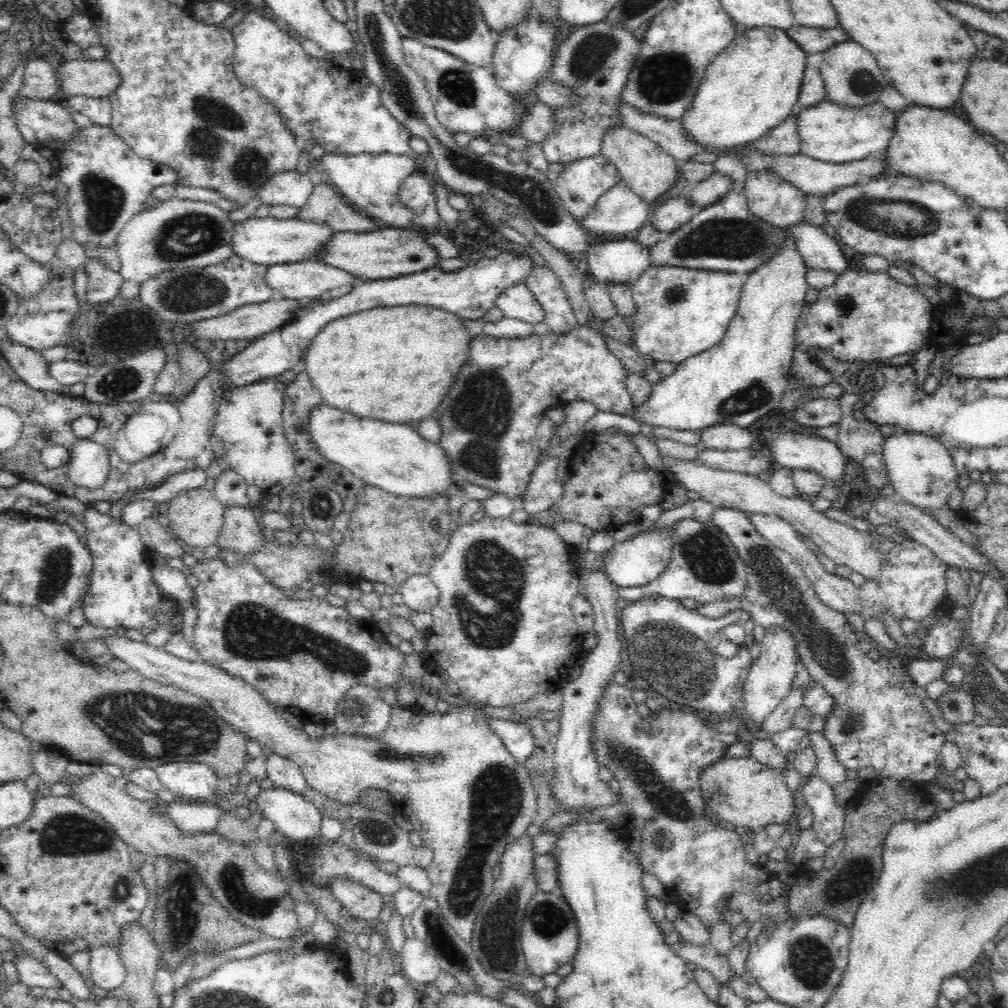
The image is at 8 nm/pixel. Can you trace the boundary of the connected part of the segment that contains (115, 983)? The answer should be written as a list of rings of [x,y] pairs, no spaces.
[[[112,944],[90,948],[89,950],[89,983],[104,990],[114,990],[118,988],[127,974],[118,951]]]

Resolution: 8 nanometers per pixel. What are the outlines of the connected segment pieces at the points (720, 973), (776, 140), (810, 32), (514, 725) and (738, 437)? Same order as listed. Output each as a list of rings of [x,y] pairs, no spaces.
[[[686,942],[680,943],[680,950],[677,953],[680,958],[687,963],[694,962],[697,967],[711,972],[719,984],[729,984],[728,979],[730,976],[734,976],[735,972],[730,967],[727,955],[714,949],[711,944],[706,944],[706,946],[693,946]]]
[[[797,110],[782,124],[773,126],[764,136],[753,141],[754,146],[764,154],[794,155],[800,153],[800,139],[797,125]]]
[[[792,25],[786,29],[806,54],[822,52],[832,45],[850,41],[850,35],[842,30],[840,25],[835,27],[808,27],[806,25]]]
[[[490,718],[489,724],[496,735],[504,741],[510,754],[520,763],[536,750],[537,740],[530,728],[521,722]]]
[[[715,424],[700,431],[702,442],[707,448],[714,450],[748,450],[753,443],[748,429],[738,425]]]

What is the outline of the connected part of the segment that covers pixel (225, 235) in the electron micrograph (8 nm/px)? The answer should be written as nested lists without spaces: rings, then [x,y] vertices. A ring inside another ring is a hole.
[[[172,198],[136,214],[118,234],[116,250],[122,279],[146,283],[165,270],[206,268],[230,259],[235,222],[210,202]]]

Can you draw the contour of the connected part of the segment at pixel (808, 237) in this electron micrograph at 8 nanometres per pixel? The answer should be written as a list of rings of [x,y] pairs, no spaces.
[[[804,222],[789,228],[795,239],[797,250],[809,269],[824,269],[836,272],[838,275],[848,270],[845,252],[826,234],[822,226],[812,226]]]

